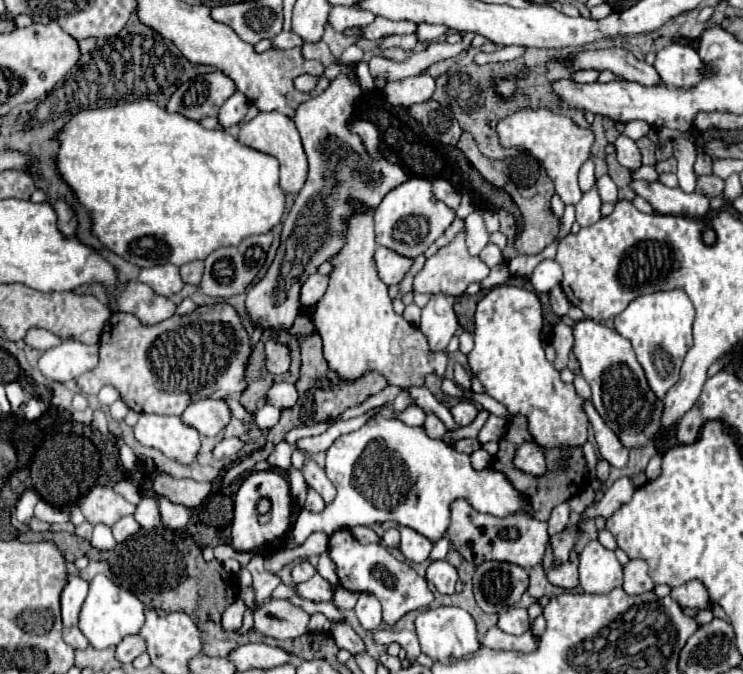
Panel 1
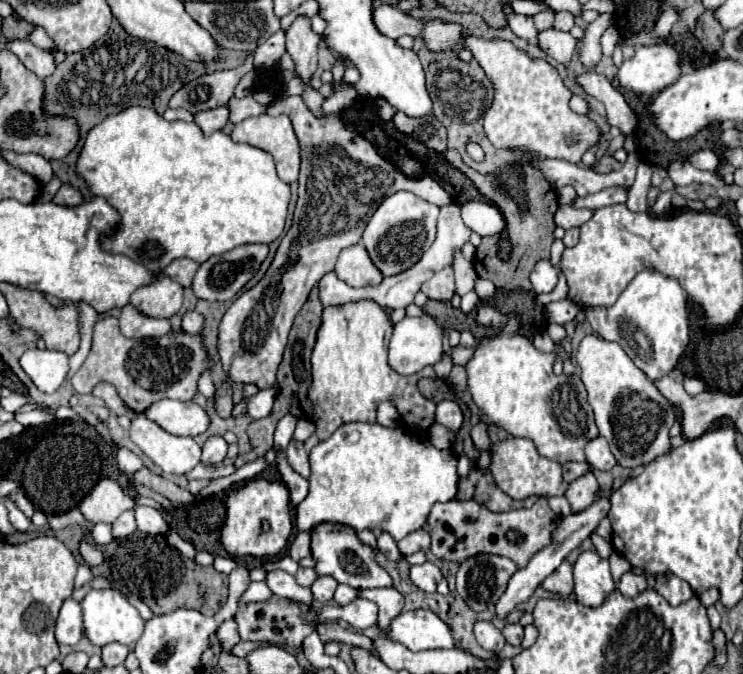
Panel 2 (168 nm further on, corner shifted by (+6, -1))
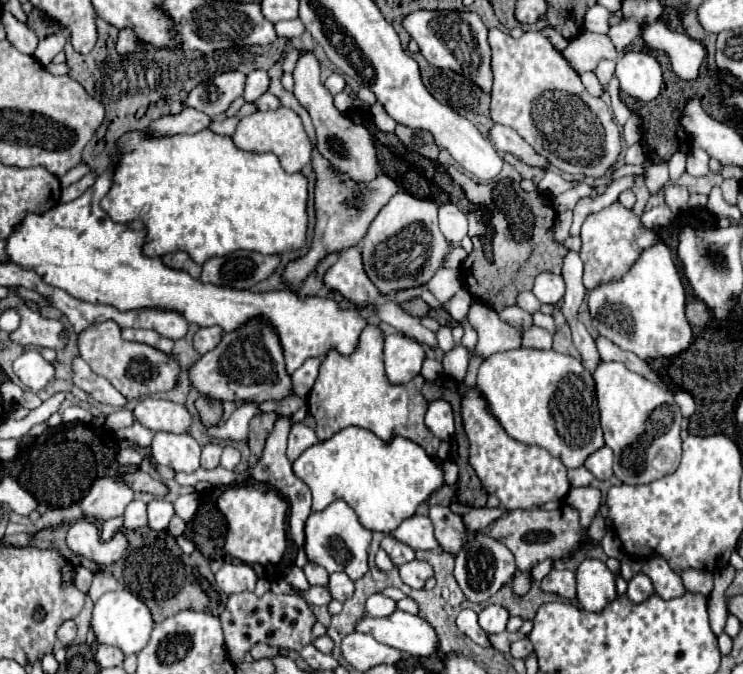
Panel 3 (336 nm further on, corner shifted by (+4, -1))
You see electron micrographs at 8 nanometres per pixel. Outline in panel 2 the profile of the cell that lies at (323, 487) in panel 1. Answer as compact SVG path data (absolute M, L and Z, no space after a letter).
M292 439L288 443L288 449L286 449L286 457L288 457L288 463L290 467L300 473L302 477L310 477L310 463L308 463L308 453L304 451L304 443Z

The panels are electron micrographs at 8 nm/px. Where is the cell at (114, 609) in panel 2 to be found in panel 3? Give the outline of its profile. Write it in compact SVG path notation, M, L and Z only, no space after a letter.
M126 589L104 593L94 603L90 623L92 623L92 629L94 629L98 643L120 647L124 651L124 655L132 655L132 653L142 651L142 647L146 647L146 643L150 639L150 631L154 629L154 621L150 617L148 607Z

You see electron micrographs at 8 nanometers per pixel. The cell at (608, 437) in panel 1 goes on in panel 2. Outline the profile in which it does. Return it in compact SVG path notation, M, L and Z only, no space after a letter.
M596 437L586 445L586 461L600 471L610 471L616 465L616 459L604 437Z

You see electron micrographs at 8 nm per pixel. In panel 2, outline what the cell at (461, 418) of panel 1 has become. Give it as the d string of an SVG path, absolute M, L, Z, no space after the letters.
M440 401L436 405L436 423L450 431L458 431L462 425L462 411L454 401Z

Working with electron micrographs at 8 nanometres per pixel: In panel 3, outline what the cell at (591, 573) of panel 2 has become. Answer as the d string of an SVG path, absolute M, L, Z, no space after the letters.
M584 559L576 571L576 579L578 601L584 611L598 613L618 595L614 573L598 559Z

